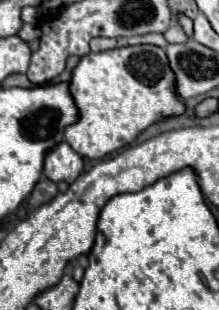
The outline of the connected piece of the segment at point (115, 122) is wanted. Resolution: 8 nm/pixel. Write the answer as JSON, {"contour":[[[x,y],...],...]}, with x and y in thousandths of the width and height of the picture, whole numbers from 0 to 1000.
{"contour":[[[708,145],[397,171],[333,216],[315,281],[361,384],[297,416],[297,448],[361,500],[406,513],[470,513],[607,461],[616,442],[717,384],[845,358],[836,326],[799,306],[799,242],[763,203],[763,177]]]}

